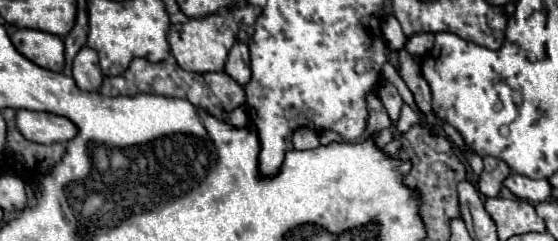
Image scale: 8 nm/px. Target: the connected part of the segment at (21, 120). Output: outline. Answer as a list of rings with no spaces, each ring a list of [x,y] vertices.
[[[32,110],[16,112],[16,128],[26,140],[38,144],[54,144],[54,142],[66,144],[78,132],[76,124],[64,116]]]

